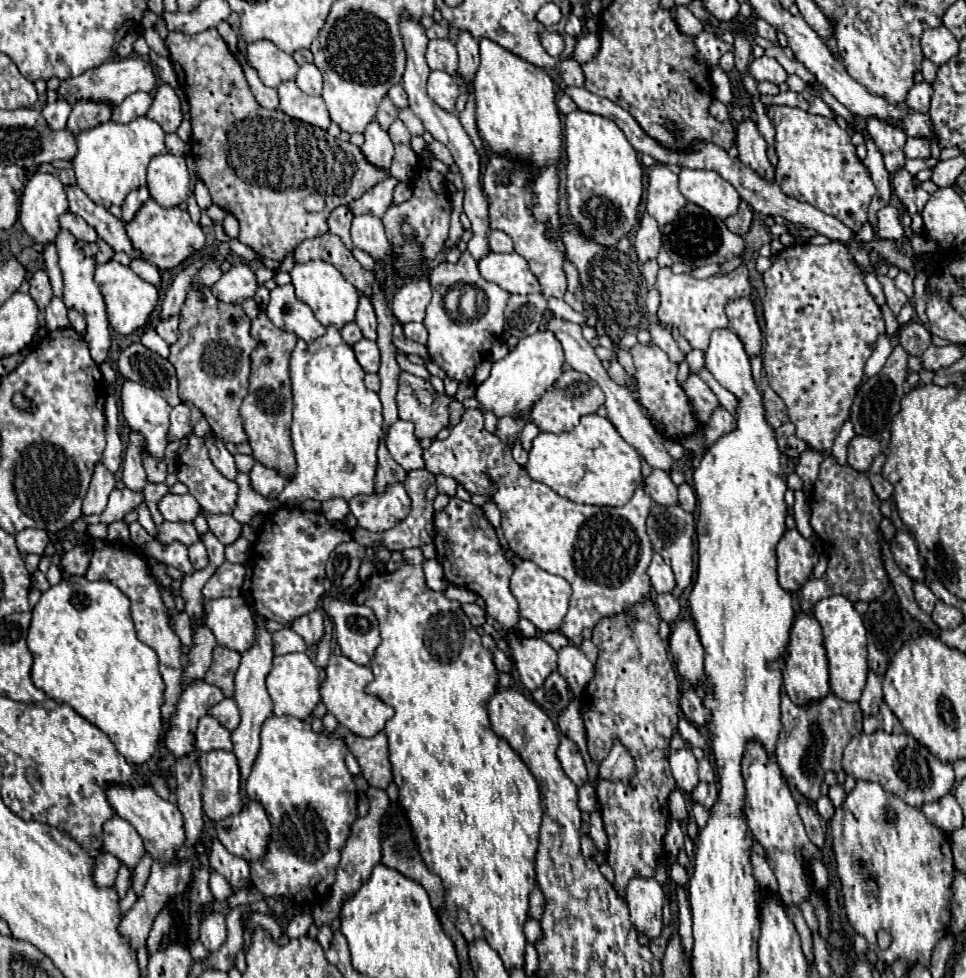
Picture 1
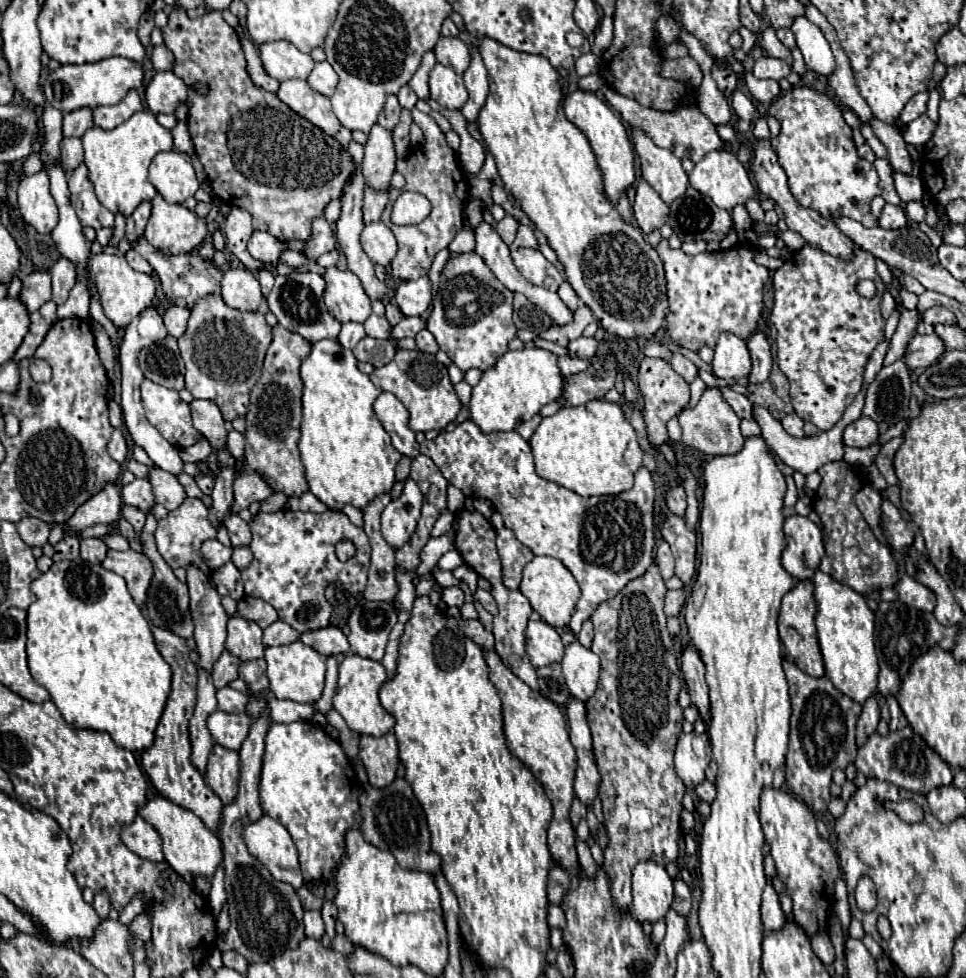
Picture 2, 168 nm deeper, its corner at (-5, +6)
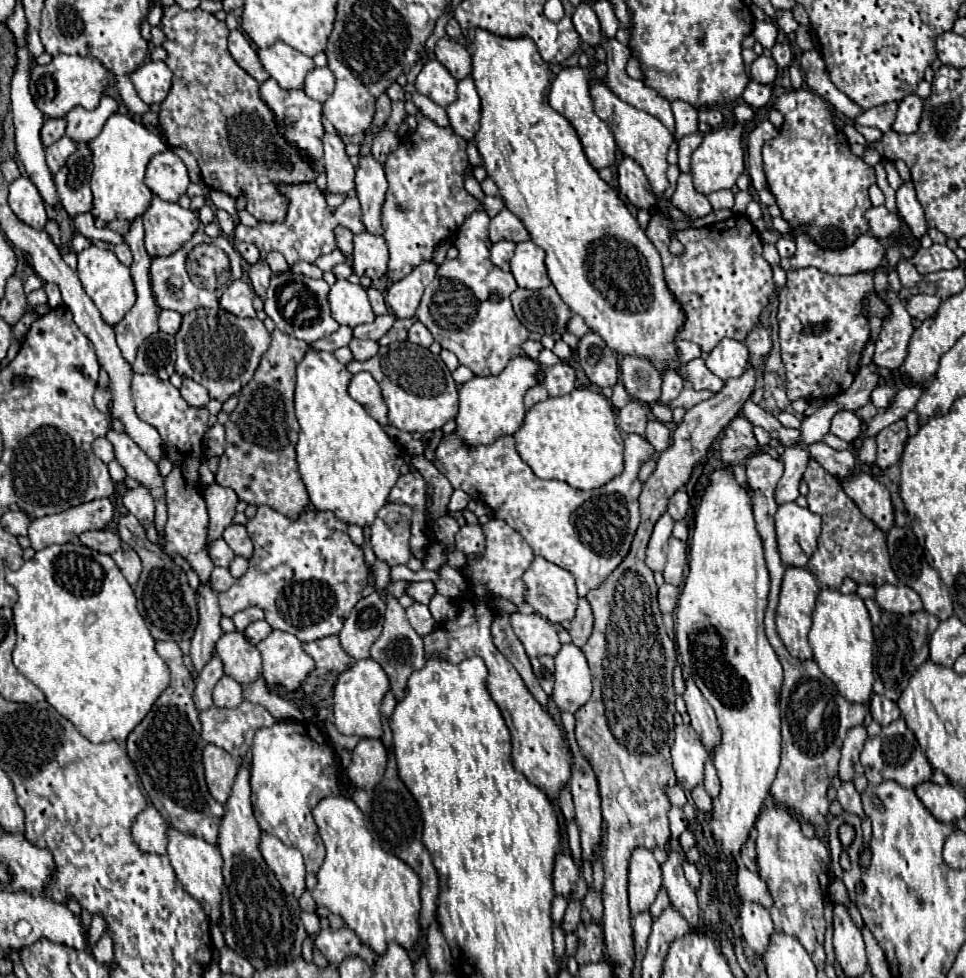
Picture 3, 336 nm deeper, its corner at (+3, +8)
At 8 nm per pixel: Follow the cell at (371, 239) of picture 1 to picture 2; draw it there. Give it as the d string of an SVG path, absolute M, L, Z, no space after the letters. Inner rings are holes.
M375 221L375 223L365 225L365 229L361 233L361 245L363 245L365 253L369 255L369 259L373 263L383 265L383 267L387 267L397 253L395 237L383 221Z

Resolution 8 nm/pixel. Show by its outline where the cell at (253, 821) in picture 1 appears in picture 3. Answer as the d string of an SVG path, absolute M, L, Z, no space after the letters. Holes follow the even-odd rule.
M263 833L261 853L269 869L275 871L283 891L299 899L305 891L305 863L303 863L301 851L297 847L283 845L277 837L269 833Z

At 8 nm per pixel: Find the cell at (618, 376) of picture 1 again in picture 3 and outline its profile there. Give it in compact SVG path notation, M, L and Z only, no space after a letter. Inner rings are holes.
M629 401L629 405L619 411L619 427L623 433L643 435L647 421L649 421L649 409L637 401Z

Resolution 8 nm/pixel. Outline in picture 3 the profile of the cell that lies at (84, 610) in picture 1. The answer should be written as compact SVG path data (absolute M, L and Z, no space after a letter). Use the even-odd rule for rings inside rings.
M81 543L49 545L25 561L21 569L7 569L7 583L13 585L19 595L13 607L17 635L13 651L15 667L35 683L47 701L89 741L125 741L169 685L169 669L157 655L155 639L137 611L133 589L111 555L93 551Z

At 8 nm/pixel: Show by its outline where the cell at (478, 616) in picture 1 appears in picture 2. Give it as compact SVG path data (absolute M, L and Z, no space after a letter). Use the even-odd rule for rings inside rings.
M445 587L441 599L443 599L445 605L457 607L457 609L461 609L463 603L465 603L465 595L463 595L463 591L459 587Z

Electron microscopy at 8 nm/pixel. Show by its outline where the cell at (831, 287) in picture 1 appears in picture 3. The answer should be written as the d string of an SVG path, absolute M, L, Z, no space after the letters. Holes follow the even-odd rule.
M815 267L787 273L787 287L779 289L779 343L783 363L787 367L787 395L791 401L805 397L817 399L837 395L851 387L865 343L869 341L869 321L861 315L857 299L873 289L869 273L827 275ZM827 321L827 331L821 335L803 335L807 323Z

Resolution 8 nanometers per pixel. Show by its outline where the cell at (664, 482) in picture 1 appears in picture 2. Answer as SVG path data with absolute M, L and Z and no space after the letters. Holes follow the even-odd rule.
M673 485L665 491L665 505L669 507L671 513L675 515L685 515L687 501L685 501L685 491L681 485Z

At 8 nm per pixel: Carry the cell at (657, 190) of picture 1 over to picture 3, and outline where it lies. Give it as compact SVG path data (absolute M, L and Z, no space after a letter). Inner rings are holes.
M591 79L589 81L589 91L591 91L591 97L593 97L593 107L595 107L595 113L611 127L613 135L615 135L615 141L619 145L619 149L637 159L637 163L641 163L641 167L645 169L645 175L647 175L647 181L649 181L649 187L651 187L651 193L655 197L663 195L665 189L669 187L669 181L667 181L667 151L669 151L669 145L673 143L673 135L669 133L669 129L653 115L645 113L645 111L639 111L635 109L633 105L621 101L605 83L601 81L595 81Z

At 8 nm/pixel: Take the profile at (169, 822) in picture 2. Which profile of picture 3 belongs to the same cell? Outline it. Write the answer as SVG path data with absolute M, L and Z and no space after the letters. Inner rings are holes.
M169 829L169 845L167 845L167 855L171 859L171 865L175 869L177 879L181 881L183 889L201 903L203 911L207 913L211 923L217 923L221 919L221 893L223 893L223 859L221 853L217 851L215 845L205 843L203 839L185 835L177 829Z

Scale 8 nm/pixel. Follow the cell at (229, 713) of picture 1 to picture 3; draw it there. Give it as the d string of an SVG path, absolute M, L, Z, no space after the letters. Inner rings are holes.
M223 675L213 689L213 701L217 707L237 707L243 701L241 685L229 675Z

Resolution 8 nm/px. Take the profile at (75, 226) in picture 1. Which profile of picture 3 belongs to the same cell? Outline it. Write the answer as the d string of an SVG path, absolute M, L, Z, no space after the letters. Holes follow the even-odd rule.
M79 143L77 151L69 155L65 167L53 177L59 199L71 217L75 217L77 213L91 211L93 207L93 197L89 189L91 173L91 149L87 143Z

